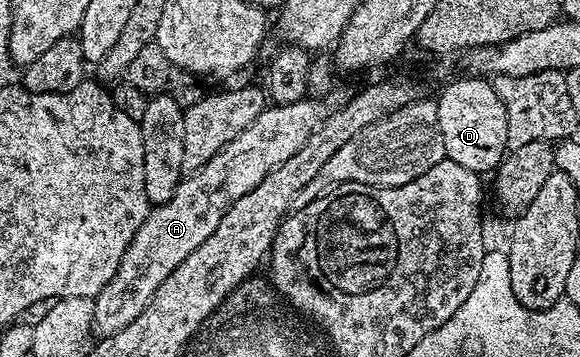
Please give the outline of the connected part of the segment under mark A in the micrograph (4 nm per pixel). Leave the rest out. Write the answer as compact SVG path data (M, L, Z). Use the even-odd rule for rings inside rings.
M304 99L288 105L268 104L267 108L261 111L261 115L257 115L257 119L249 123L249 127L241 131L241 135L237 135L237 139L221 147L221 151L217 151L213 159L198 166L192 172L195 173L192 177L191 174L184 176L173 199L169 199L169 203L152 208L145 223L141 223L137 235L133 235L133 243L129 243L121 259L121 267L117 275L93 298L95 303L94 332L100 338L121 331L121 327L129 327L129 323L133 323L133 319L137 319L137 315L145 311L157 287L161 287L161 283L165 283L165 279L169 279L169 275L173 275L173 271L177 271L177 267L181 267L181 263L185 263L185 259L189 259L189 255L193 255L193 251L197 251L197 247L201 247L201 243L205 243L205 239L209 239L213 231L217 231L217 223L225 219L225 211L229 211L229 207L233 207L233 203L237 203L241 195L249 195L249 191L253 191L253 187L257 187L257 183L261 183L261 179L265 179L269 171L281 167L281 163L289 159L289 155L297 155L297 151L305 147L309 135L313 135L313 131L323 122L325 116L323 105L324 102L319 99Z

